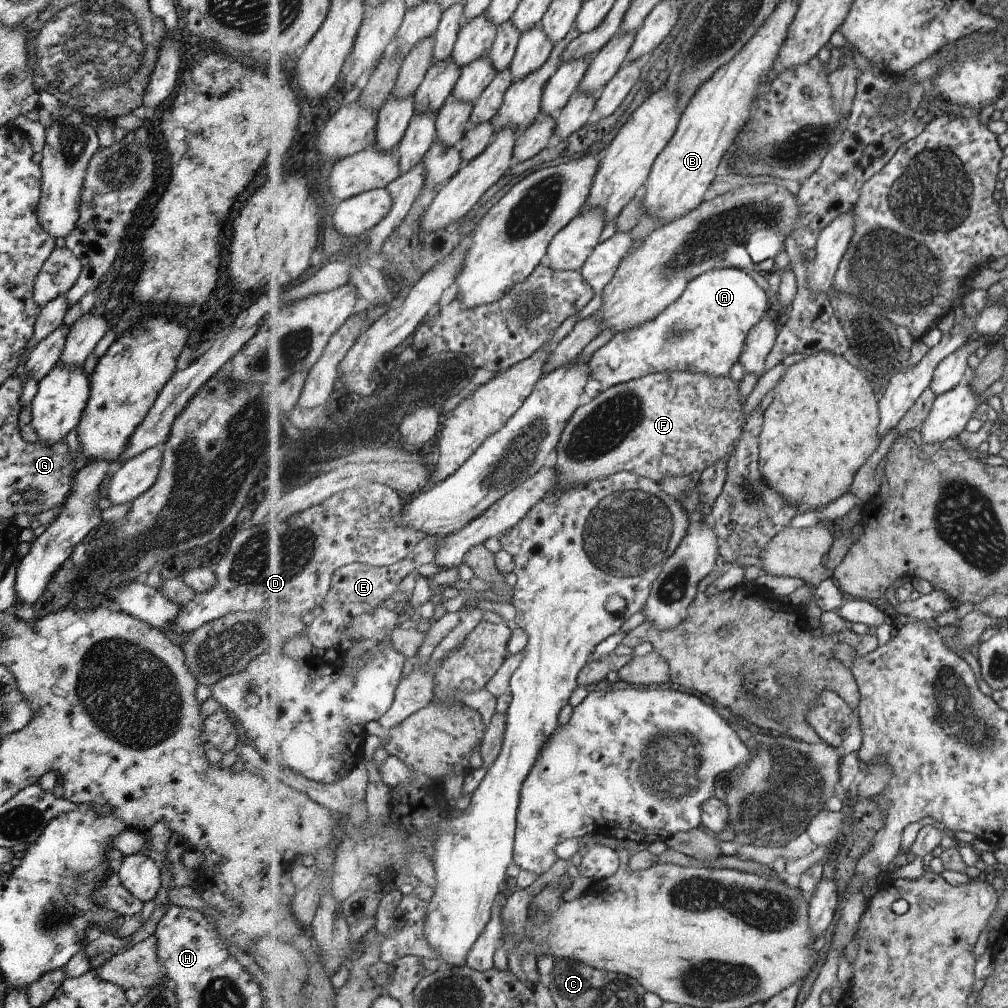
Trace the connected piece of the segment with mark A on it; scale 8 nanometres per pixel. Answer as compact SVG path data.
M737 267L713 269L692 280L683 296L670 304L653 320L637 325L628 331L615 333L613 338L597 349L589 362L591 378L602 382L604 387L612 387L651 373L673 371L693 371L709 373L711 376L729 375L735 362L740 362L744 354L749 331L767 313L767 296L759 284L747 274L746 270Z

